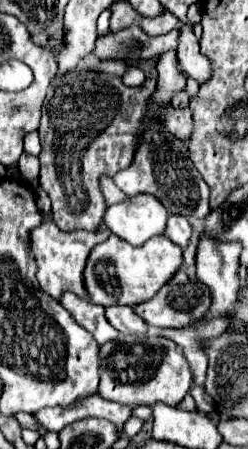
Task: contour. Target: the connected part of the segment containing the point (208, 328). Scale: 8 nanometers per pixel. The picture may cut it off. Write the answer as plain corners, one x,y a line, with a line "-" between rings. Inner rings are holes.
217,315
211,321
203,321
203,323
193,323
193,327
185,327
185,329
167,328
160,331
160,336
171,339
181,347
181,351
185,353
187,361
191,363
191,371
195,373
195,385
203,385
205,383
205,371
207,371
207,353
205,353
205,343
203,339
215,339
219,337
227,325
231,323
229,315

